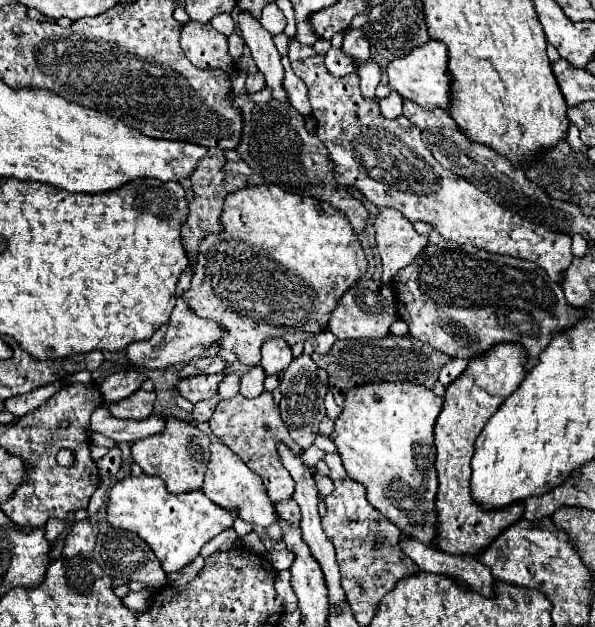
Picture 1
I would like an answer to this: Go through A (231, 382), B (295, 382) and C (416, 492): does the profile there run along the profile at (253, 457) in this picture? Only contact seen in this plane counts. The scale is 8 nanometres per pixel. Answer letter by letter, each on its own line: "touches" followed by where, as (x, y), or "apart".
A: touches (231, 397)
B: touches (287, 429)
C: apart

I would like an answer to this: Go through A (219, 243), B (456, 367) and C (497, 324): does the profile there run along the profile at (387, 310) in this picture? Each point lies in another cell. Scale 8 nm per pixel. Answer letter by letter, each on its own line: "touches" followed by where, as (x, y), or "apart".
A: touches (338, 301)
B: apart
C: touches (396, 307)

